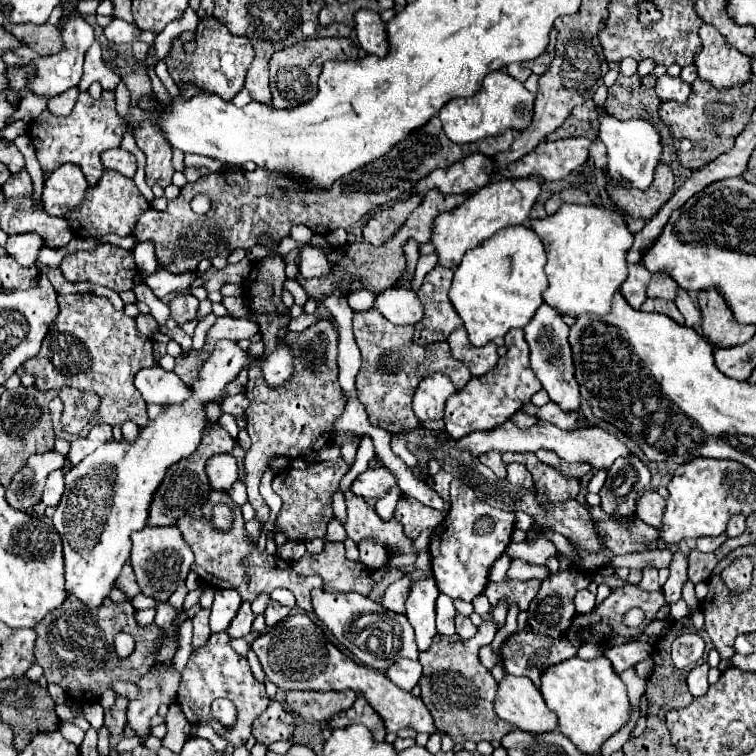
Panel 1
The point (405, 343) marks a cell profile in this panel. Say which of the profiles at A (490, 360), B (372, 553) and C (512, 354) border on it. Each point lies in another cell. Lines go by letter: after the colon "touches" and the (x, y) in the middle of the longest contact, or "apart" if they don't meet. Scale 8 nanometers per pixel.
A: touches (458, 359)
B: apart
C: touches (466, 384)

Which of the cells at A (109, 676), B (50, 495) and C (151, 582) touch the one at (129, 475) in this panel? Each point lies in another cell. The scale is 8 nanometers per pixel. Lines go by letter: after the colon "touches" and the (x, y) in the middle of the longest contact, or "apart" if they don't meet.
A: touches (85, 603)
B: touches (64, 486)
C: touches (131, 540)

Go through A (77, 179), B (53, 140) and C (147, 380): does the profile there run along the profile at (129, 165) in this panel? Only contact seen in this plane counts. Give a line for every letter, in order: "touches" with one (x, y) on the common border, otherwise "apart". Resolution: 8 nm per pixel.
A: apart
B: touches (101, 155)
C: apart

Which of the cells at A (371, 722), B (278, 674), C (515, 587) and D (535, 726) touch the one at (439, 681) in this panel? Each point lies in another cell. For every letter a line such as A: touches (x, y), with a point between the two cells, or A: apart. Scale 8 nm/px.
A: apart
B: touches (430, 713)
C: touches (502, 598)
D: touches (495, 711)

